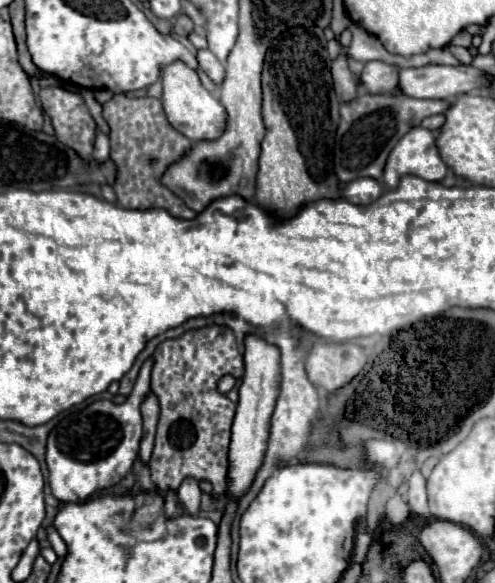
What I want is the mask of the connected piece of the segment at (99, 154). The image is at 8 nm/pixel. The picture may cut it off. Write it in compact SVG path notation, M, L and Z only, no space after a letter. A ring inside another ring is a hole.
M98 132L96 136L96 144L94 144L94 158L96 160L106 160L110 154L110 148L108 148L108 136L104 132Z

